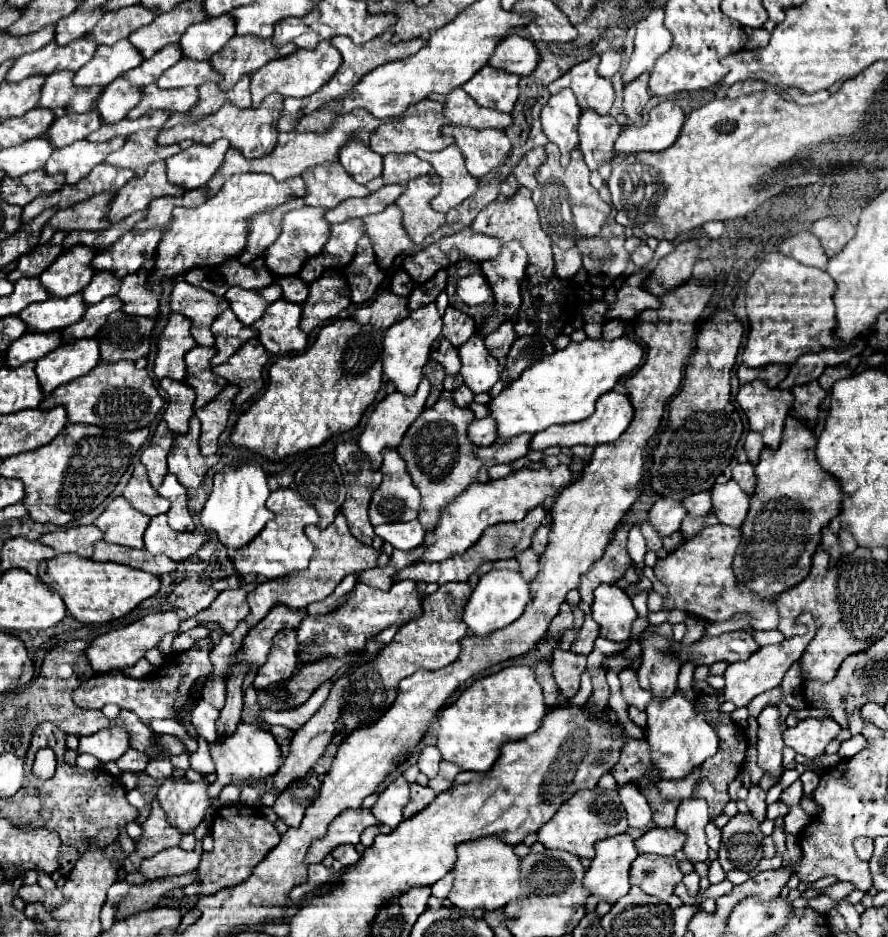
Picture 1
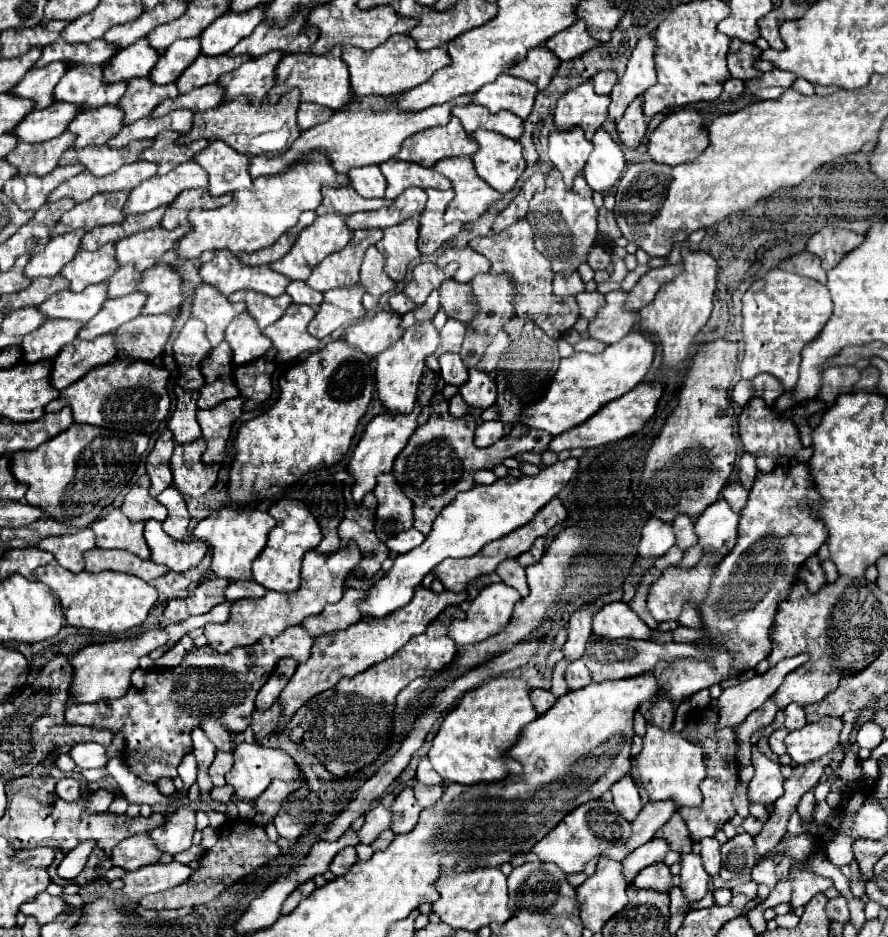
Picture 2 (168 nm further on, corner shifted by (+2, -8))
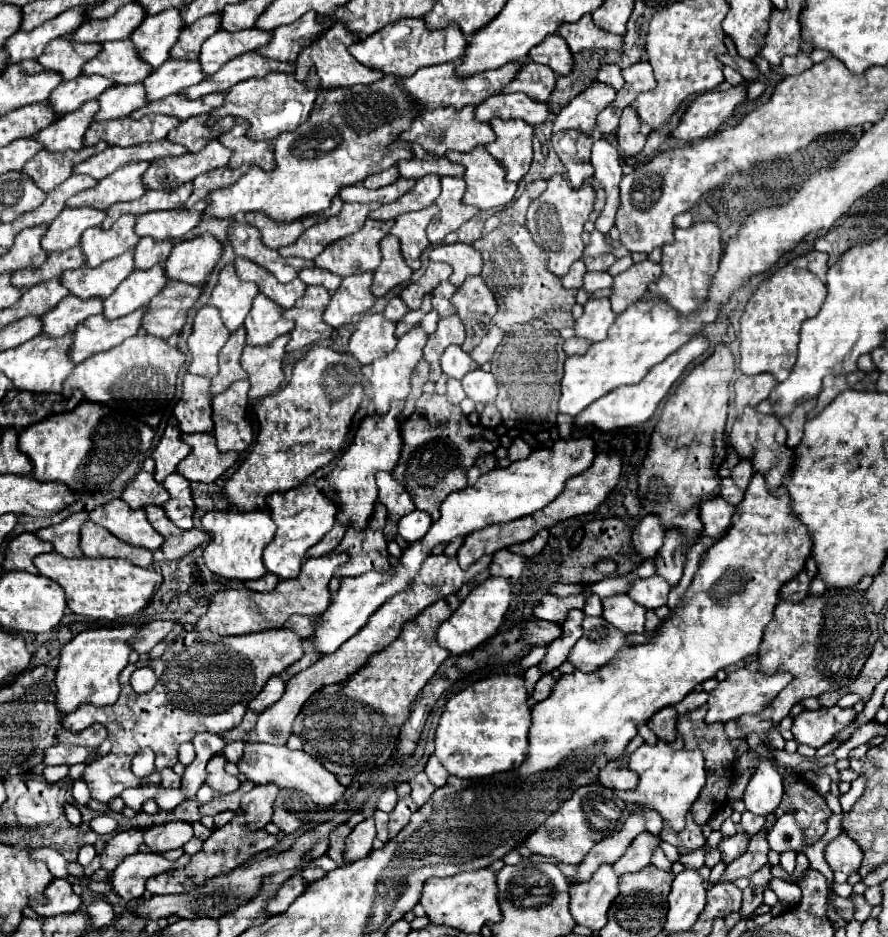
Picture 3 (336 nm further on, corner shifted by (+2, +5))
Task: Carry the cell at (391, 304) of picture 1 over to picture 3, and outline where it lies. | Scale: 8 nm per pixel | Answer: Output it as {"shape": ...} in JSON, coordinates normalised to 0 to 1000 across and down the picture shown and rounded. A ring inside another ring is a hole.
{"shape":[[[414,335],[403,344],[399,356],[394,359],[392,376],[405,388],[419,388],[421,382],[430,382],[441,376],[446,365],[444,346],[435,344],[430,335]]]}

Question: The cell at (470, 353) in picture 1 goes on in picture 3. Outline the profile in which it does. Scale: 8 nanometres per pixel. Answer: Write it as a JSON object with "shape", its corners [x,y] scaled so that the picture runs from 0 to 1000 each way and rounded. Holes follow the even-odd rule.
{"shape":[[[543,393],[525,399],[520,403],[520,412],[523,412],[525,423],[541,433],[556,429],[559,420],[561,420],[561,412],[559,412],[556,401],[552,397],[545,397]]]}

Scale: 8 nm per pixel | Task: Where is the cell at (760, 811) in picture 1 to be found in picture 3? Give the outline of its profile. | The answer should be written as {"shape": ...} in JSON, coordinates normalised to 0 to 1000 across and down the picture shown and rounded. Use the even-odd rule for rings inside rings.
{"shape":[[[840,864],[840,867],[836,869],[836,877],[833,877],[833,882],[836,882],[836,886],[847,894],[849,890],[854,890],[854,888],[858,886],[860,877],[863,877],[863,873],[851,871],[851,869],[845,869],[845,867]]]}

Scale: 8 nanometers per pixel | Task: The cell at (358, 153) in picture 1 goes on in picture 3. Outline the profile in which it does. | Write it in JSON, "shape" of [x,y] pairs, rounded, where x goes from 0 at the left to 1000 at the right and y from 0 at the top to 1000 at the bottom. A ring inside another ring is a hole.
{"shape":[[[441,177],[439,181],[430,181],[430,184],[426,184],[426,186],[419,186],[419,188],[412,190],[408,196],[410,196],[412,201],[430,201],[430,199],[414,199],[414,196],[432,196],[432,199],[439,199],[439,196],[444,196],[448,190],[450,190],[450,184],[448,184],[446,177]]]}

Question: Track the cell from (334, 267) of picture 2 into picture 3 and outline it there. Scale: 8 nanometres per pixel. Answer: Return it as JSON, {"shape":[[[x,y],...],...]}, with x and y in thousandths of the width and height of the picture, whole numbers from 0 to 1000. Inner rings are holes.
{"shape":[[[414,233],[408,245],[403,245],[394,254],[385,254],[367,263],[367,267],[354,280],[358,286],[367,286],[385,297],[423,288],[430,277],[428,258],[437,252],[441,241],[441,235],[428,237]]]}

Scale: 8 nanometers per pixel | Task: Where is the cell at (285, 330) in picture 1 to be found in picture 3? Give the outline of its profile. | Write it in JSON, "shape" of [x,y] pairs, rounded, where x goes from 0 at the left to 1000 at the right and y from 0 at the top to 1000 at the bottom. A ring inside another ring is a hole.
{"shape":[[[347,305],[345,314],[336,318],[336,322],[320,333],[320,339],[329,339],[333,344],[327,354],[327,365],[322,369],[324,376],[349,369],[358,363],[372,361],[378,350],[365,344],[363,335],[372,322],[372,312],[365,305]]]}

